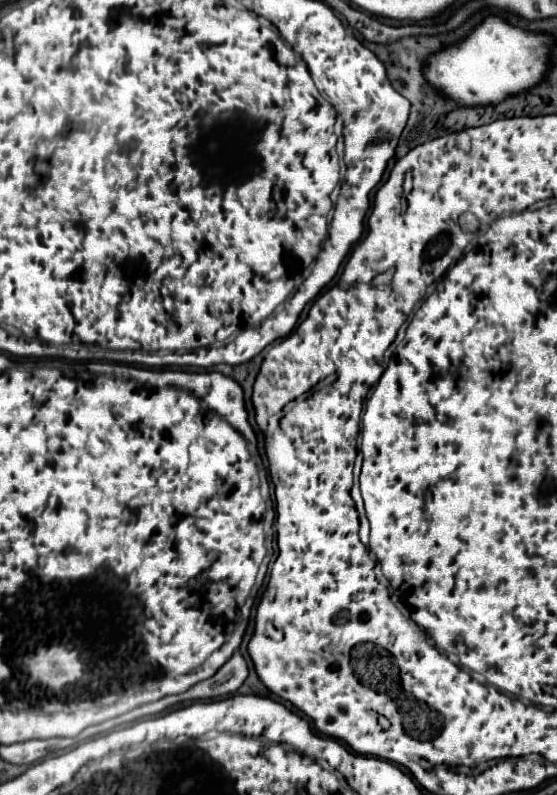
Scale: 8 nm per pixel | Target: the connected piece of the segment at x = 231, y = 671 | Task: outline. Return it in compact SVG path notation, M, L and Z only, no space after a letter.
M235 653L213 677L197 683L195 687L191 687L189 691L185 693L179 693L179 695L171 695L171 697L165 697L159 701L159 709L155 709L155 713L161 713L165 711L167 707L175 705L175 703L183 703L183 701L195 701L195 699L213 699L213 697L221 697L221 695L229 695L233 691L237 691L243 681L247 679L249 675L249 667L247 667L247 661L241 653Z

